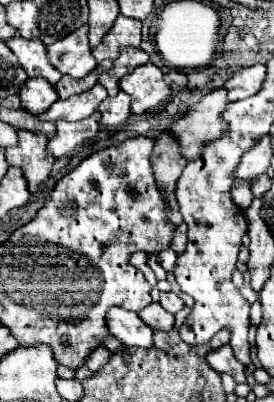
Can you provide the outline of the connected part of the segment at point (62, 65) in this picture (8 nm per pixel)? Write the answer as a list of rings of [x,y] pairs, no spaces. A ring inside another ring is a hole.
[[[88,24],[80,26],[60,42],[48,46],[48,58],[62,74],[84,78],[98,66],[96,58],[90,52],[86,34],[88,34]]]

